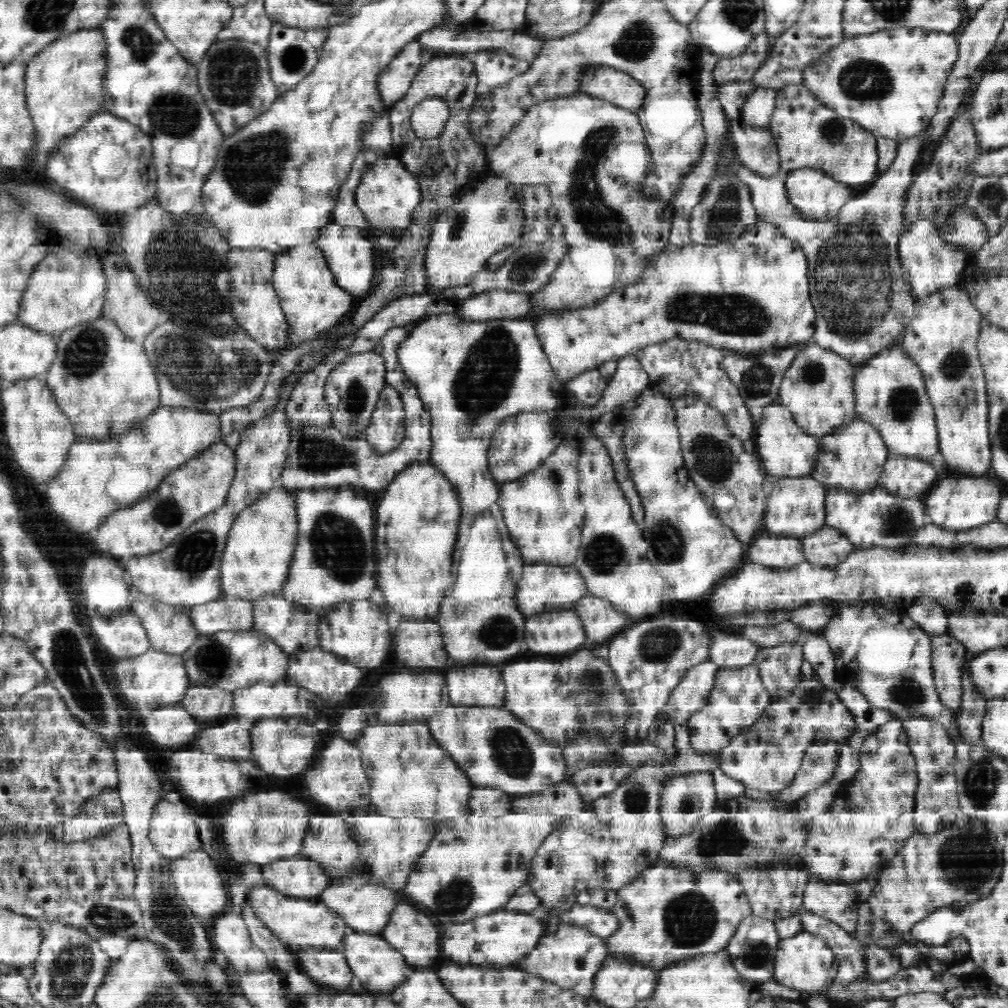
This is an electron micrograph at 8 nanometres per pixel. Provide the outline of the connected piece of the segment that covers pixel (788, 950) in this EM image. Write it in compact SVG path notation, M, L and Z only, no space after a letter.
M802 931L790 938L780 939L775 956L773 978L782 986L788 986L805 995L815 998L816 992L837 982L838 957L831 946L822 938L808 931Z

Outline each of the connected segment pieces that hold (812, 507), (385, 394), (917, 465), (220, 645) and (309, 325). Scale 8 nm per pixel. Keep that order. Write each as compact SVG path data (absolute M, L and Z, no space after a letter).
M810 474L806 476L779 478L774 484L764 513L763 526L774 535L804 537L825 526L825 496L827 490L814 480Z
M391 385L385 386L380 393L375 411L372 413L370 426L364 436L372 451L386 455L394 451L404 440L405 410L399 392Z
M889 454L878 480L879 486L896 496L920 496L936 484L938 472L930 460Z
M222 631L216 634L199 635L194 644L182 654L184 666L191 684L206 685L209 687L219 687L230 692L238 688L244 688L250 684L256 684L257 681L264 680L270 684L285 680L285 674L288 670L289 655L287 655L280 645L268 638L264 633L248 631L250 636L258 636L258 648L246 650L246 656L238 660L232 650L230 650L230 640L232 636L240 636L242 631Z
M315 243L292 247L275 260L272 285L275 287L289 327L288 344L296 346L333 330L352 310L355 298L335 283L335 276Z

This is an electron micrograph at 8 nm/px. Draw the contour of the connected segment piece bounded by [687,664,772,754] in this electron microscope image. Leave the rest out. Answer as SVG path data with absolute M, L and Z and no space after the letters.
M754 664L733 669L720 668L714 677L714 682L706 706L693 712L687 720L691 748L700 750L702 754L726 748L730 741L740 734L744 726L752 726L760 718L772 701L760 678L759 669Z

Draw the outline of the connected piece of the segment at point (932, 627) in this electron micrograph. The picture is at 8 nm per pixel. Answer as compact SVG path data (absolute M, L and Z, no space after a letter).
M918 597L906 613L931 637L942 636L948 631L947 612L933 598Z

